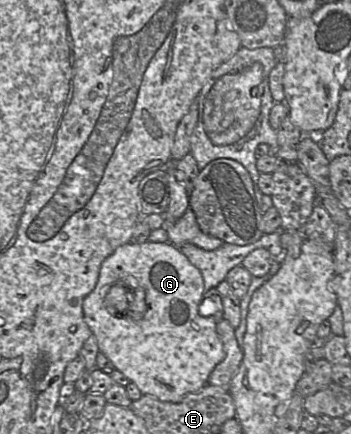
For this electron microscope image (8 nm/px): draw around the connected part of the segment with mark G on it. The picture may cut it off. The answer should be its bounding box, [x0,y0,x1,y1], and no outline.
[83,241,225,402]

